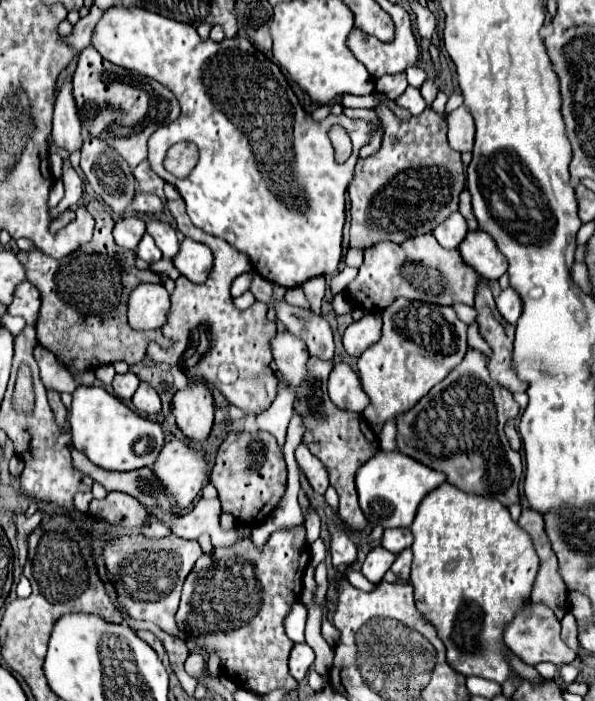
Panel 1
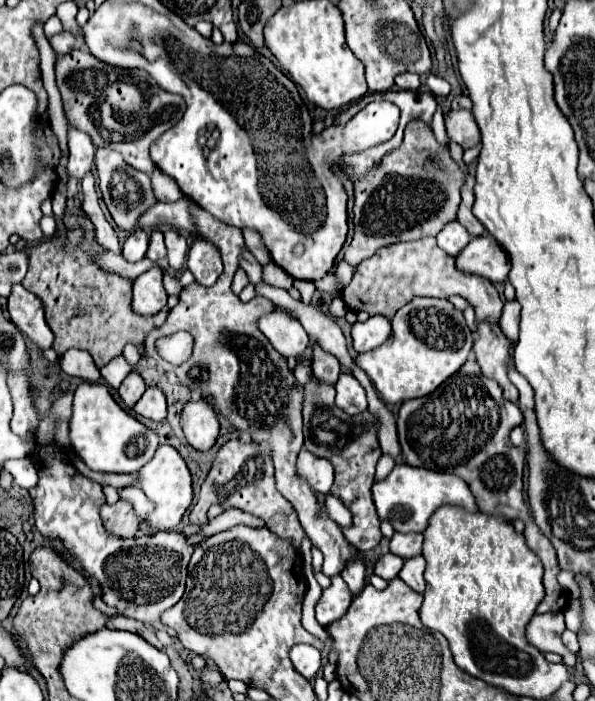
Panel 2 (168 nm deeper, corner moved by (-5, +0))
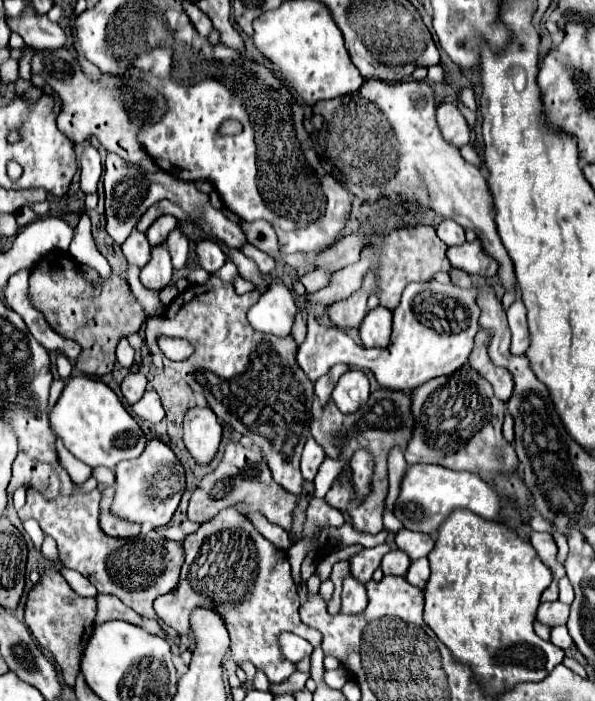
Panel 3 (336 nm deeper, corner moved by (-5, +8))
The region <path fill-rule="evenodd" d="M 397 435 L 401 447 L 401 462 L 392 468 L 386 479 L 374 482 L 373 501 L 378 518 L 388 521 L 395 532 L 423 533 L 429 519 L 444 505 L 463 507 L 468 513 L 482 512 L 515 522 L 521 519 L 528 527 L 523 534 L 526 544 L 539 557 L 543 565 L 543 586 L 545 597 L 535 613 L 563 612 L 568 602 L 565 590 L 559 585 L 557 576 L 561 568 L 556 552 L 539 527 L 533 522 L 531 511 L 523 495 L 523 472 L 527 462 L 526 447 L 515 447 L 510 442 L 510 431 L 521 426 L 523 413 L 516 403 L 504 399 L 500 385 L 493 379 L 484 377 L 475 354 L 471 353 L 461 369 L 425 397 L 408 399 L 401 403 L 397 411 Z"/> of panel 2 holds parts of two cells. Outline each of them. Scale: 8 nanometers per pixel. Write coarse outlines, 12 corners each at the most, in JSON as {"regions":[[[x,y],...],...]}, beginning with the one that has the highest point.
{"regions":[[[475,354],[403,401],[401,462],[457,475],[479,512],[521,519],[542,562],[535,613],[563,612],[552,542],[533,522],[523,413]],[[395,465],[371,491],[395,532],[423,533],[444,505],[479,512],[460,477]]]}

